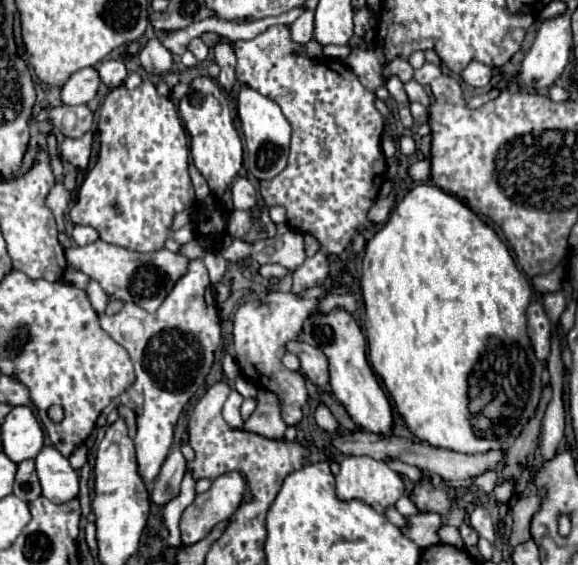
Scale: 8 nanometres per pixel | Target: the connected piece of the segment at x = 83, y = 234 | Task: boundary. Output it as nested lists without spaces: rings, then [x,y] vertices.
[[[76,225],[74,231],[72,231],[72,239],[78,243],[78,245],[90,245],[98,239],[98,233],[92,229],[92,227],[82,227],[82,225]]]

